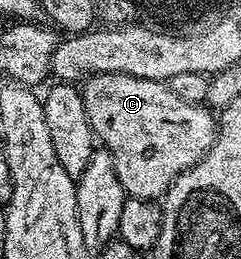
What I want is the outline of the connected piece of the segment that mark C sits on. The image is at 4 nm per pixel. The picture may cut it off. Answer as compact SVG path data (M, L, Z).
M94 74L83 79L82 93L88 125L112 153L114 172L118 172L118 180L122 180L122 188L129 198L159 199L167 194L173 180L199 162L216 139L217 115L207 105L182 100L182 96L168 87L167 81L155 82L130 74Z

